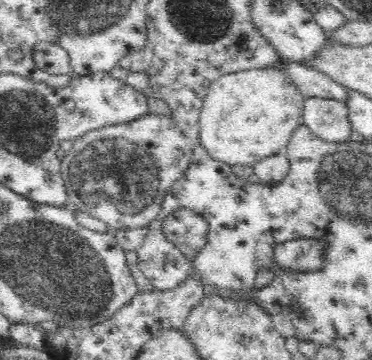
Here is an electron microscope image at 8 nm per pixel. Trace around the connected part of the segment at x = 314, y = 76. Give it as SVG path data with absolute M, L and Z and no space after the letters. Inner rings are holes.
M284 62L282 69L288 71L294 86L300 89L300 94L305 98L314 96L346 101L350 95L350 89L331 81L324 73L298 62Z

